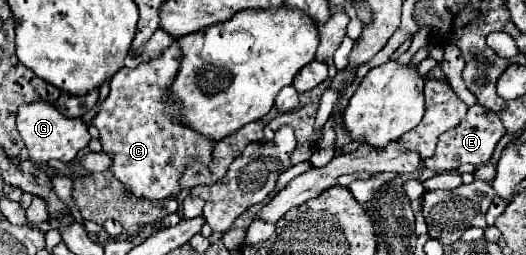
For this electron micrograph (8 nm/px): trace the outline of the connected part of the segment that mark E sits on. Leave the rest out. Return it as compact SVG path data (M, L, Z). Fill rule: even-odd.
M473 105L469 107L465 119L451 131L443 133L439 137L439 143L437 143L437 151L431 159L425 159L425 167L431 169L433 173L443 173L443 171L453 171L457 169L459 165L463 163L471 163L471 165L485 165L491 155L493 155L493 149L497 145L497 141L505 135L505 127L499 119L499 115L495 115L493 111L489 111L487 107L483 105Z

